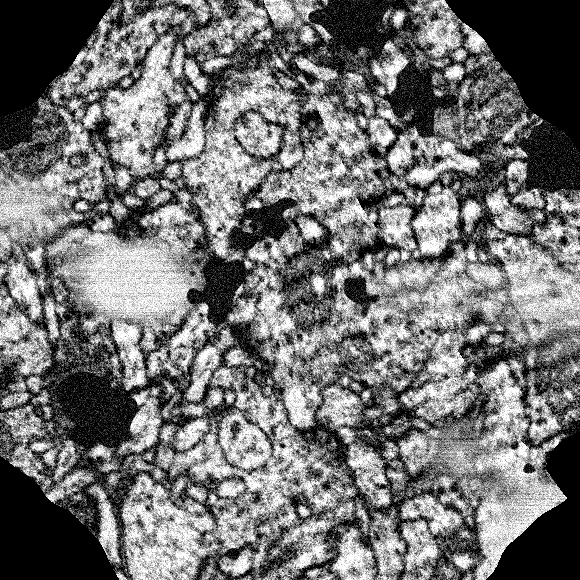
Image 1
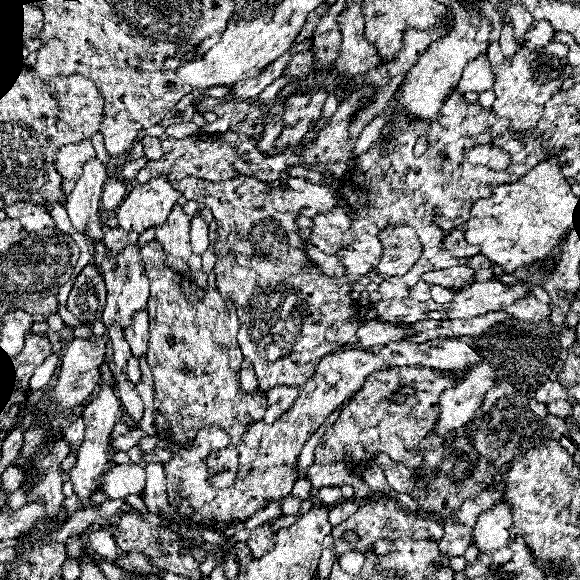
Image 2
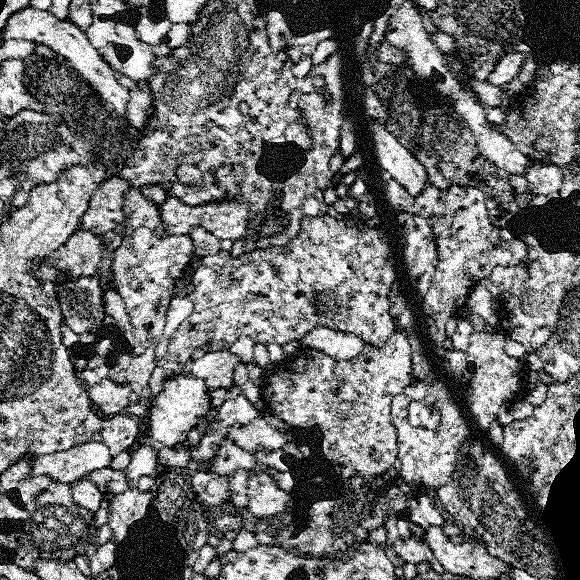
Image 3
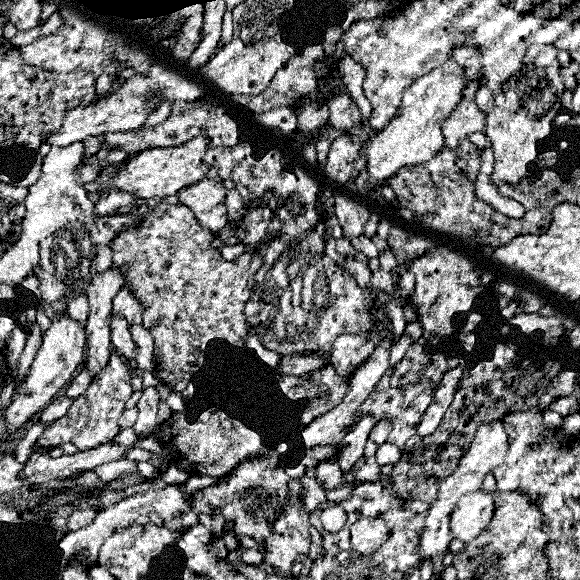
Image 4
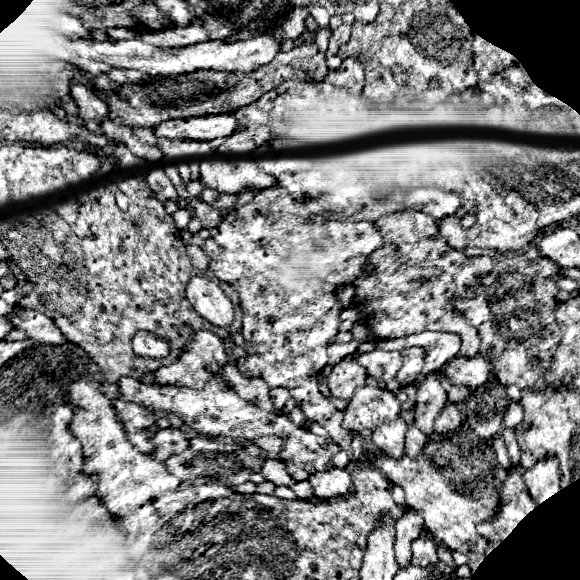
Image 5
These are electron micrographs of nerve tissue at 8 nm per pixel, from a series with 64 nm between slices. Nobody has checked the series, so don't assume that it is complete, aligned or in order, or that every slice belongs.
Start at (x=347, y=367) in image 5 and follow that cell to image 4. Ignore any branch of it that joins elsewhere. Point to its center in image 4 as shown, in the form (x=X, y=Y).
(x=206, y=200)

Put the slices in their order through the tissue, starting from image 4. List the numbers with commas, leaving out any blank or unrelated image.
4, 2, 1, 3, 5

